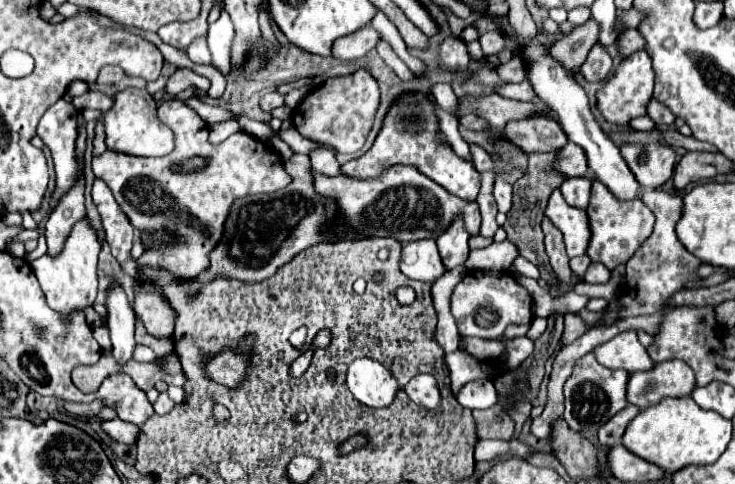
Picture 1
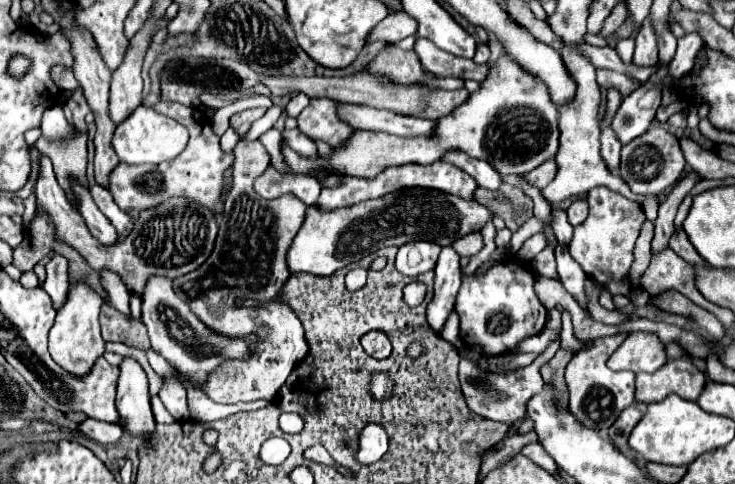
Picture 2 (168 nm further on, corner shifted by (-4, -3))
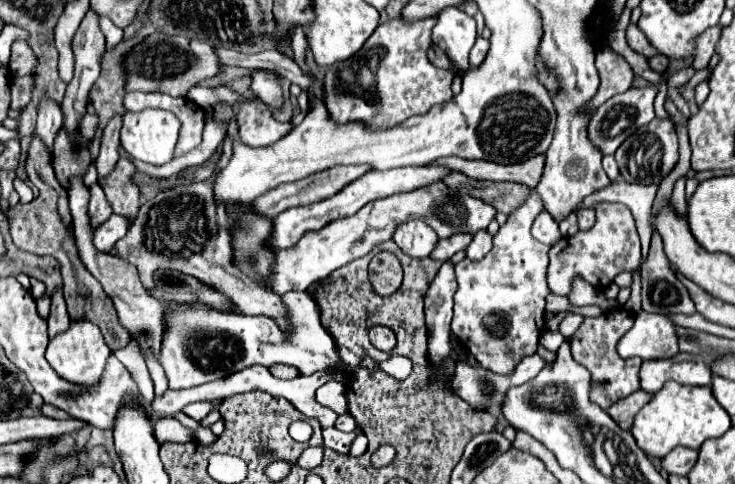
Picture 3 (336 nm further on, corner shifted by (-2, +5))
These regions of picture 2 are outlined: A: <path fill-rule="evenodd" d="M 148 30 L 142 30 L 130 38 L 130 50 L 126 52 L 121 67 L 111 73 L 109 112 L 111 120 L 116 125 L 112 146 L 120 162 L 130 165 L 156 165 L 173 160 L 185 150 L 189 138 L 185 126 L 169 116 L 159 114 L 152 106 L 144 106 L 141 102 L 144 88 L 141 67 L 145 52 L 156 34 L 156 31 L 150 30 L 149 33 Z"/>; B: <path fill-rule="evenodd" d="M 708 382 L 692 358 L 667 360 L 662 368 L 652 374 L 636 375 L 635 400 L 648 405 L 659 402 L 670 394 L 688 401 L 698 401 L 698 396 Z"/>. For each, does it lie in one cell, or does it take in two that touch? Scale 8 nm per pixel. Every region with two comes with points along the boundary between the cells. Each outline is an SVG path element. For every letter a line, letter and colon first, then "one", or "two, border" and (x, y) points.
A: two, border (141, 104), (139, 103), (116, 125)
B: one

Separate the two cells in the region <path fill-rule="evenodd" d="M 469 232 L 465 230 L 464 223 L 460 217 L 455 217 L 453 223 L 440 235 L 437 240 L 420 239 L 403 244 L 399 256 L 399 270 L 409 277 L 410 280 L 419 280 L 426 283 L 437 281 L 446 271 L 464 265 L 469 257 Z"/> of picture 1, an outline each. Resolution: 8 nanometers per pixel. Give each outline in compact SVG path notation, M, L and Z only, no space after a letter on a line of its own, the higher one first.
M455 217L447 231L436 240L446 271L464 265L470 253L469 238L469 232L465 230L463 221L460 217Z
M420 239L403 244L399 256L399 270L410 280L426 283L437 281L446 269L436 240Z

